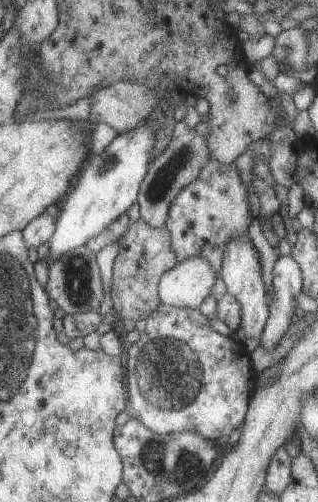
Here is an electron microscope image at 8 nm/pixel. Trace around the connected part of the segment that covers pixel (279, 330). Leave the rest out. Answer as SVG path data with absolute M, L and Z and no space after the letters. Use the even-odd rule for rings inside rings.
M290 255L279 256L271 268L271 285L274 297L269 305L269 315L258 338L258 346L274 350L286 334L292 314L300 314L296 297L301 292L301 272Z

